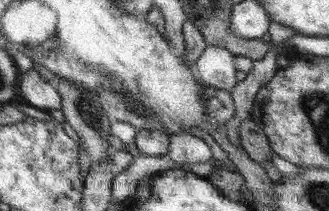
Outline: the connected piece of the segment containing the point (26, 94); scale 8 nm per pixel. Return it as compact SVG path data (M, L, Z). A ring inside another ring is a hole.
M34 68L23 74L19 73L17 92L20 103L36 107L36 109L54 112L62 107L58 90L54 89L49 81L41 77Z

